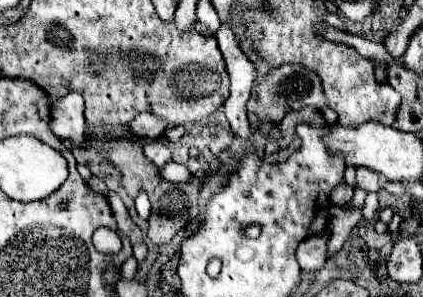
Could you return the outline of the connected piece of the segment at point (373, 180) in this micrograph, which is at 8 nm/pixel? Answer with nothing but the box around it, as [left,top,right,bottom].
[356,168,380,192]

